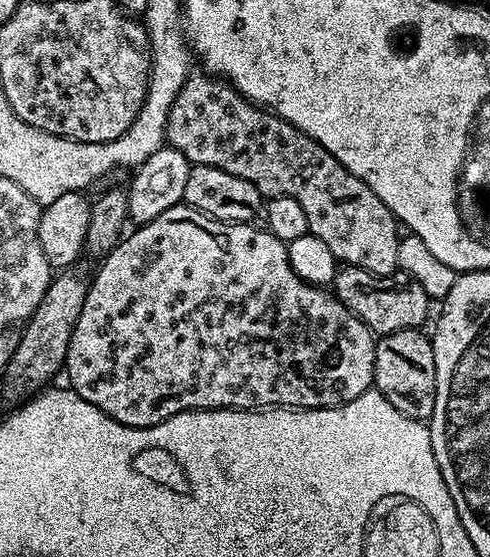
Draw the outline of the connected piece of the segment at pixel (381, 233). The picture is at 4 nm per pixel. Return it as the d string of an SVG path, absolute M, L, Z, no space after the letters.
M207 72L199 73L189 73L170 108L166 124L167 145L182 152L192 166L222 168L222 172L230 172L230 176L242 176L242 180L250 180L250 184L254 184L254 188L258 188L265 199L290 196L298 200L298 204L302 204L302 209L306 211L308 233L318 236L318 240L330 248L337 263L357 266L381 276L397 273L398 244L402 234L390 208L386 208L386 204L374 196L374 188L358 180L358 176L354 176L334 155L326 152L318 140L306 136L294 128L294 124L282 120L271 110L249 102L231 82Z

